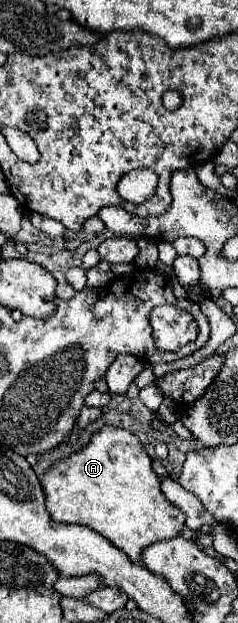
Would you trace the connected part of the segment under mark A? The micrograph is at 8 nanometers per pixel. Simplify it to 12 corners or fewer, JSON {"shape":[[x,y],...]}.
{"shape":[[104,425],[46,469],[46,509],[132,561],[186,515],[136,435]]}

